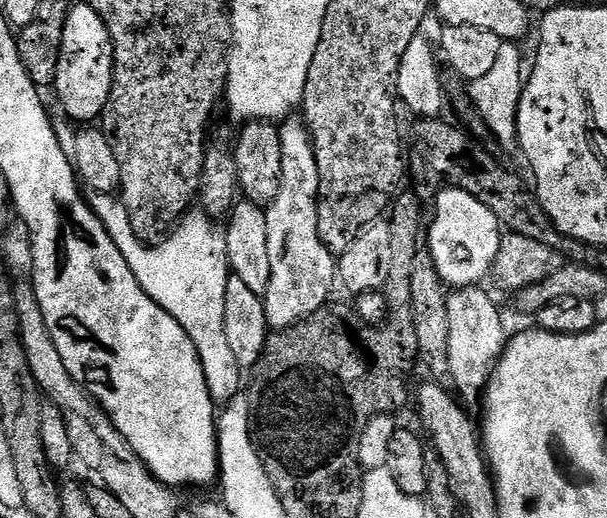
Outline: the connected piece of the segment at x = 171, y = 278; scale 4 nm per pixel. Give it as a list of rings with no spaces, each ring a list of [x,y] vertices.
[[[109,195],[104,198],[105,211],[103,220],[105,229],[127,260],[127,265],[136,277],[136,281],[143,287],[145,293],[157,305],[163,307],[187,331],[188,337],[196,345],[196,353],[200,357],[204,377],[207,379],[208,393],[214,404],[225,405],[240,394],[243,387],[241,377],[243,371],[228,346],[224,312],[226,310],[226,289],[231,276],[229,258],[226,255],[225,234],[220,228],[216,229],[214,218],[208,217],[204,211],[190,211],[177,222],[175,228],[167,238],[158,240],[155,244],[141,242],[130,225],[130,216],[126,205],[118,196]]]

